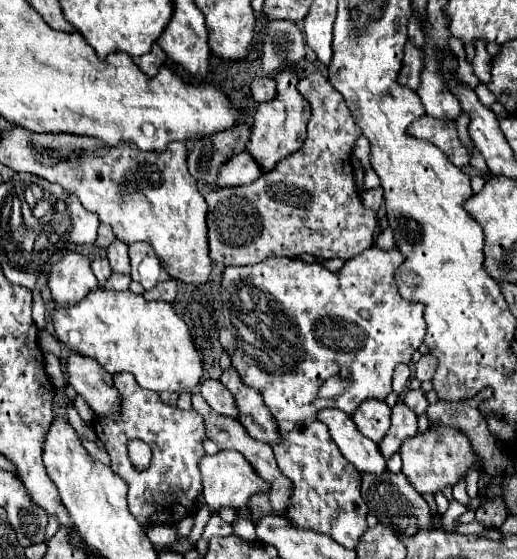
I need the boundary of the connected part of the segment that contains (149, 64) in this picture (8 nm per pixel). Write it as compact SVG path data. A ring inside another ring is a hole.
M153 44L153 46L151 46L151 52L135 58L135 62L137 62L137 66L139 66L145 74L155 76L157 70L159 70L159 66L165 62L165 58L167 58L167 56L165 56L165 52L161 50L161 46L159 46L159 44Z

